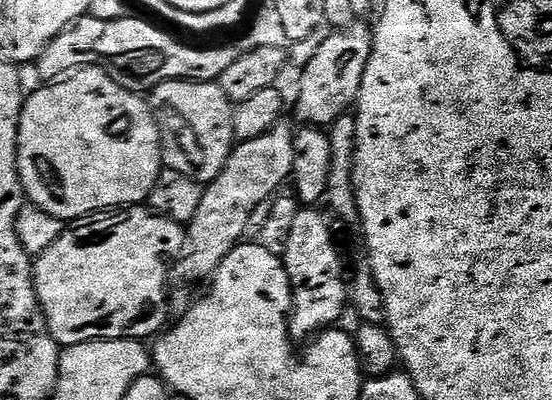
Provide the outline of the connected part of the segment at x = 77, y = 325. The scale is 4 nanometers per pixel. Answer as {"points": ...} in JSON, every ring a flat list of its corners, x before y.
{"points":[[135,205,71,227,74,227,71,231,70,228,63,230,56,245,37,256,34,263,34,288,38,303,59,348,65,349,93,339,146,341,149,335,157,336,167,326,168,320,166,278,172,264,188,247,183,224,155,215,145,206]]}

